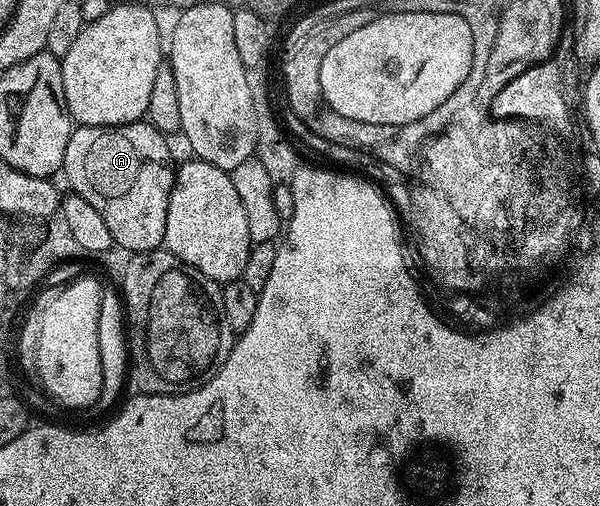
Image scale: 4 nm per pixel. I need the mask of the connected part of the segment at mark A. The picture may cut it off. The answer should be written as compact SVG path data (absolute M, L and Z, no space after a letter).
M137 121L134 123L124 123L121 127L82 127L77 126L72 132L70 141L66 141L66 157L62 168L62 175L68 178L68 183L75 194L82 196L86 201L90 201L90 205L94 205L94 209L98 211L102 217L102 221L106 225L106 229L110 233L113 244L117 248L128 251L127 253L139 253L141 251L155 251L163 244L164 234L166 233L166 209L170 201L170 193L172 192L172 184L174 182L174 162L172 163L172 155L168 152L169 140L158 129L154 129L152 124L147 121Z

